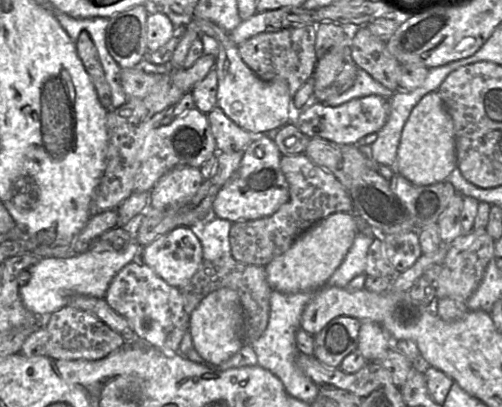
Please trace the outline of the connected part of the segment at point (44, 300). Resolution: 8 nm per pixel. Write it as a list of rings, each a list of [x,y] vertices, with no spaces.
[[[139,213],[122,226],[129,234],[129,242],[121,250],[114,250],[108,241],[95,239],[85,253],[70,258],[50,257],[31,266],[28,269],[30,280],[19,289],[25,308],[38,317],[49,317],[69,306],[76,295],[104,298],[112,279],[124,266],[133,261],[142,262],[140,253],[143,247],[137,241],[142,220],[143,215]]]

